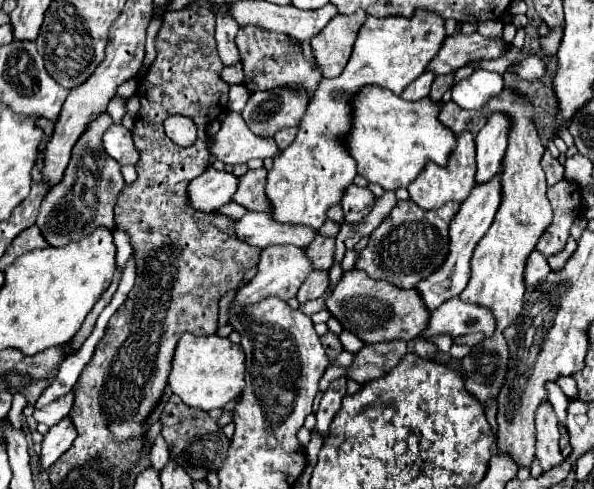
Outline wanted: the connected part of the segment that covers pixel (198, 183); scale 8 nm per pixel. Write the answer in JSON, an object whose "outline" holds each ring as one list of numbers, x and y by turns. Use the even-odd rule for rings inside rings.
{"outline":[[207,168,189,184,189,202,193,208,203,212,215,212,227,202,231,202,237,190,237,176,225,170]]}

